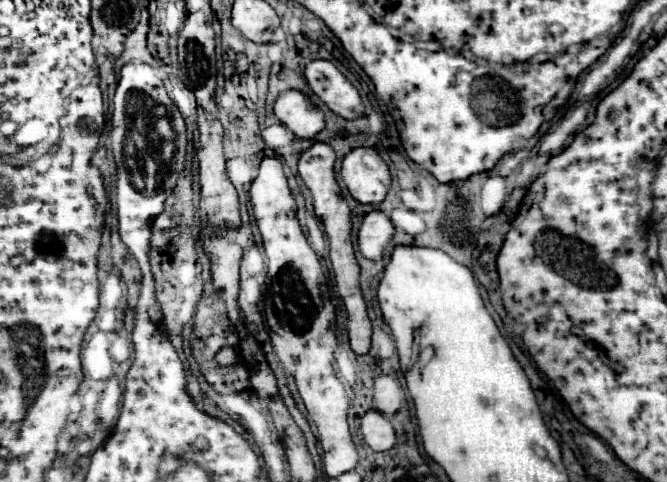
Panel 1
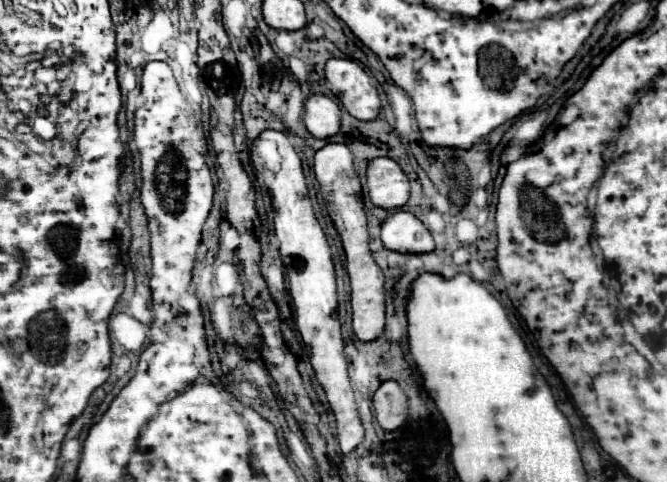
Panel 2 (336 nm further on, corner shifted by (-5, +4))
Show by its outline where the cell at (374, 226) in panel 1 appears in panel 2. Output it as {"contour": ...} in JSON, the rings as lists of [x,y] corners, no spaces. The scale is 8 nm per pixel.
{"contour":[[[395,209],[381,225],[381,241],[387,249],[397,253],[429,253],[435,241],[429,229],[409,211]]]}

